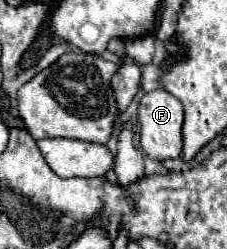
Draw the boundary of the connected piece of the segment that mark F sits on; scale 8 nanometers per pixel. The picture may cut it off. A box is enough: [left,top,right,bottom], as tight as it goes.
[139,89,185,161]

